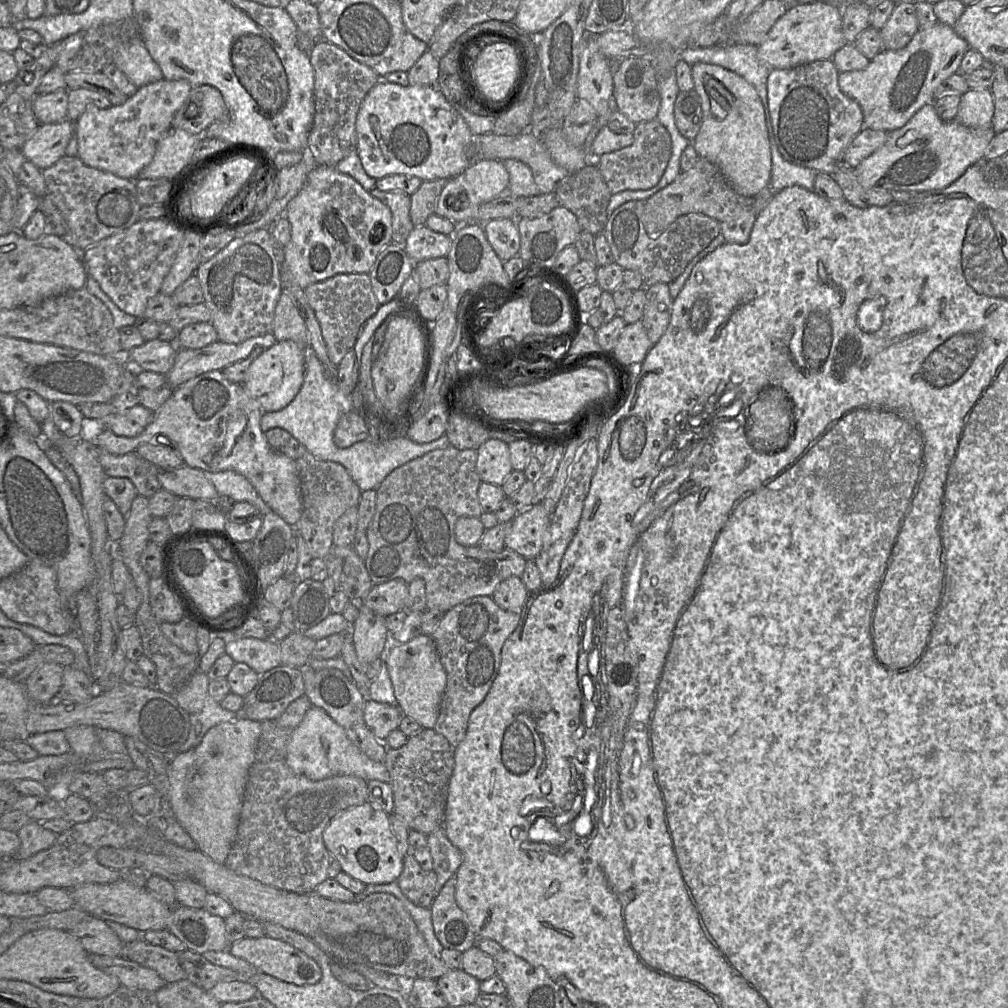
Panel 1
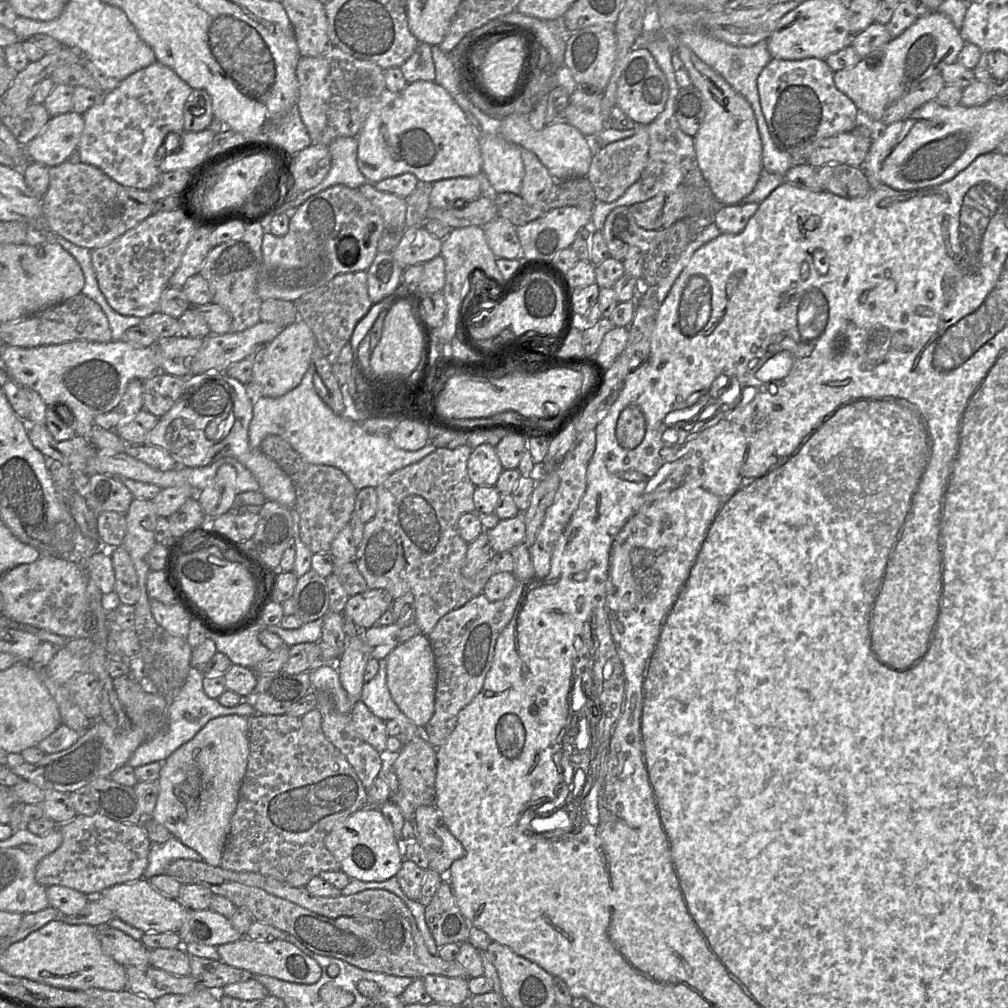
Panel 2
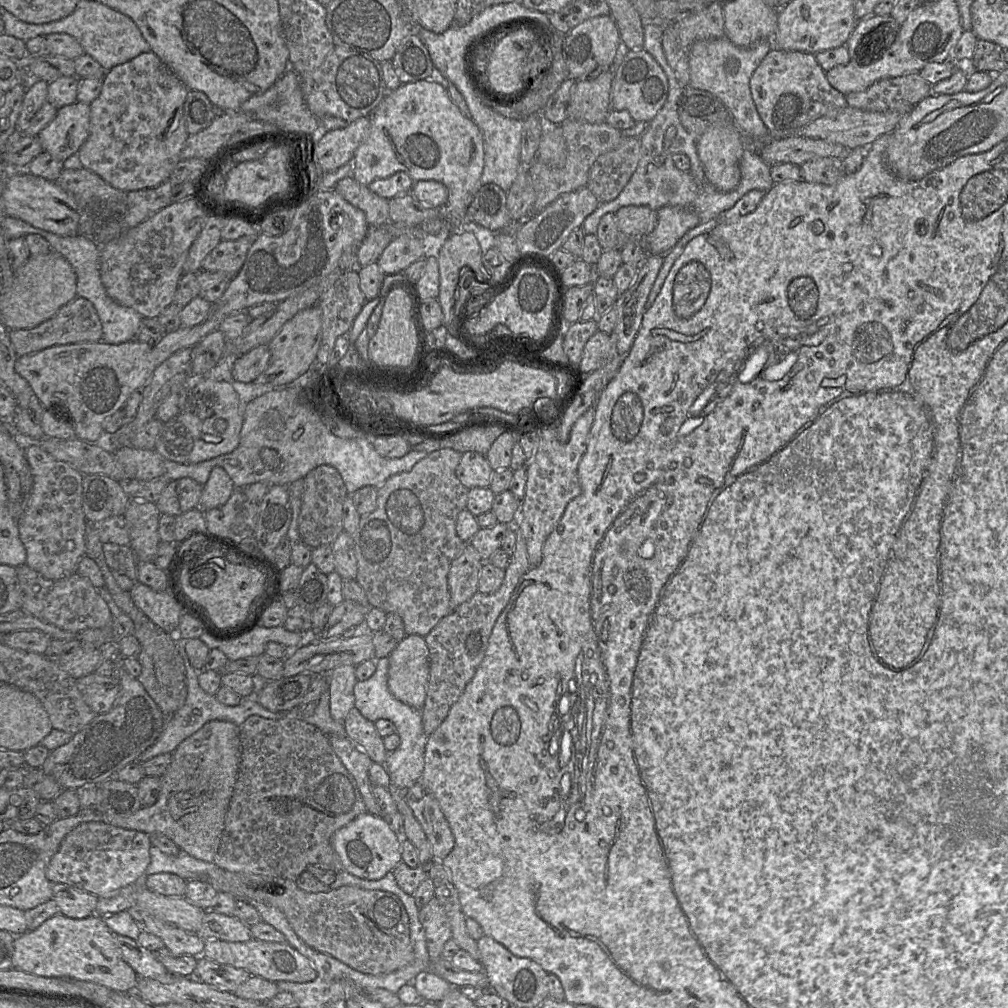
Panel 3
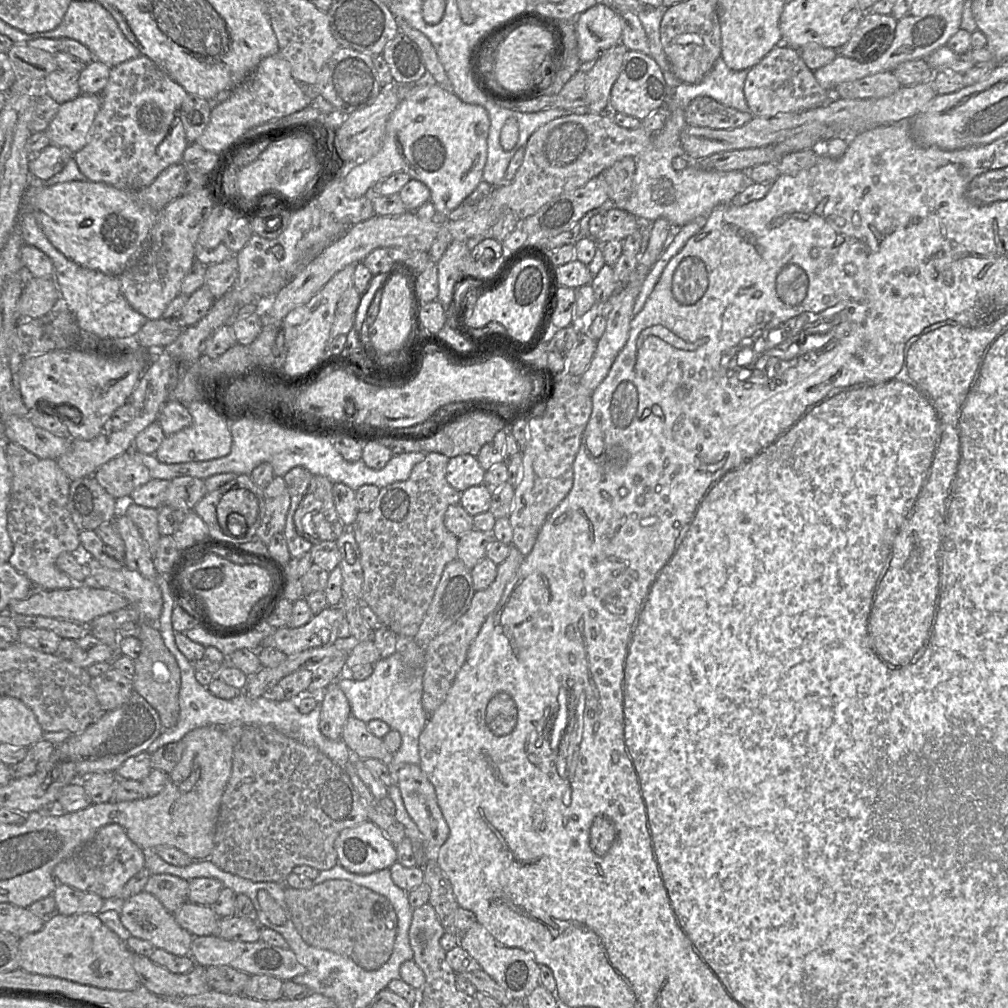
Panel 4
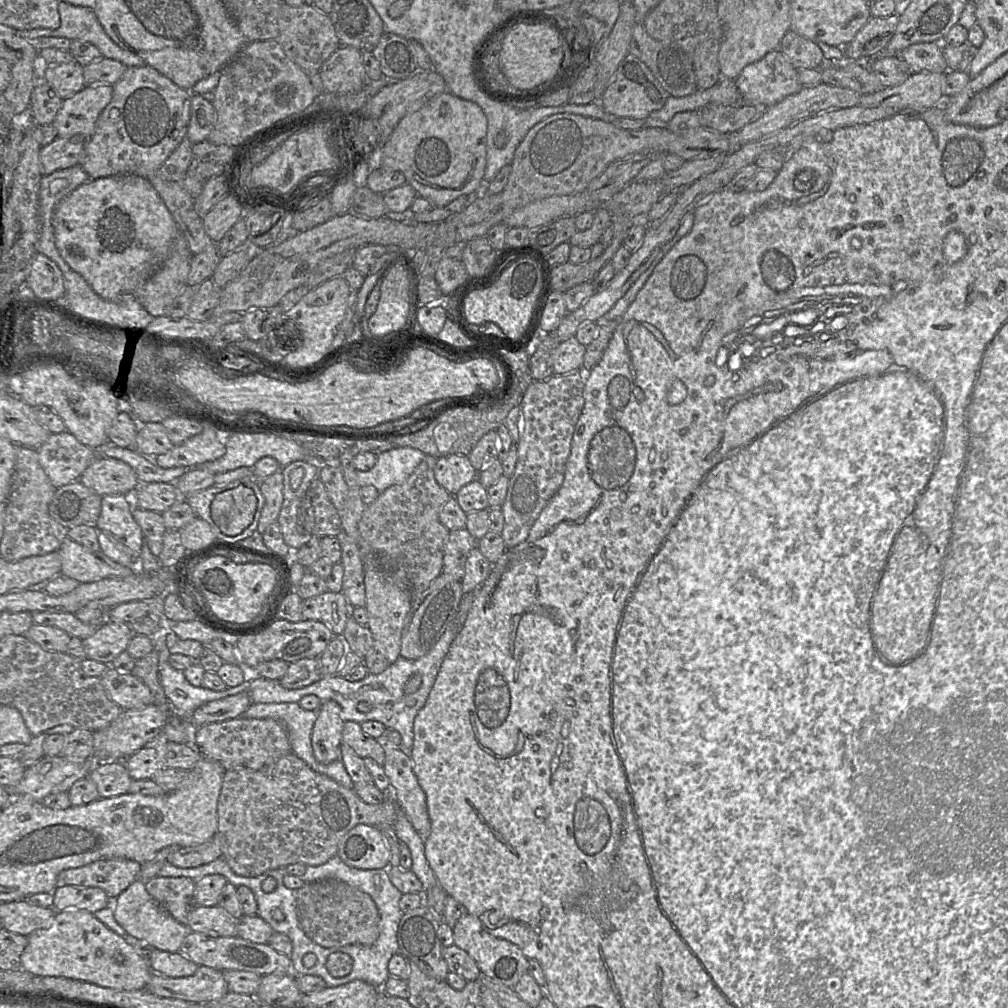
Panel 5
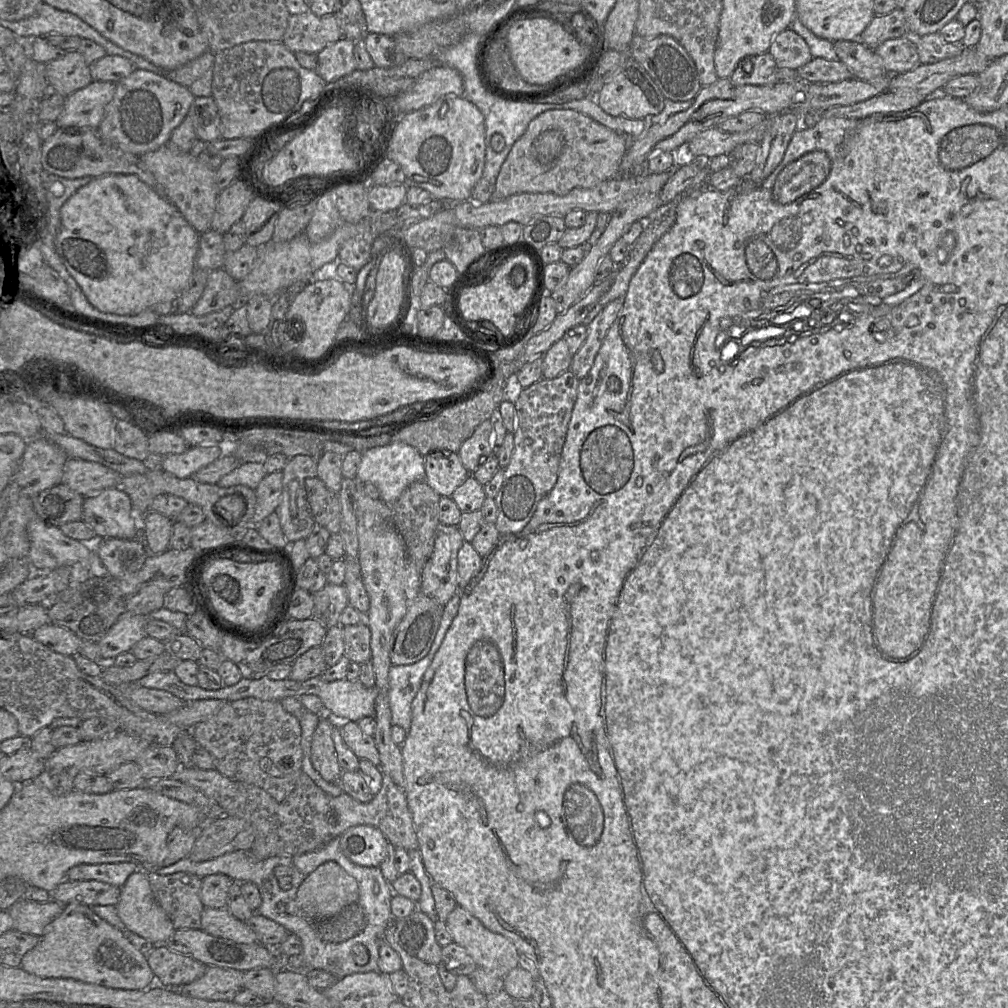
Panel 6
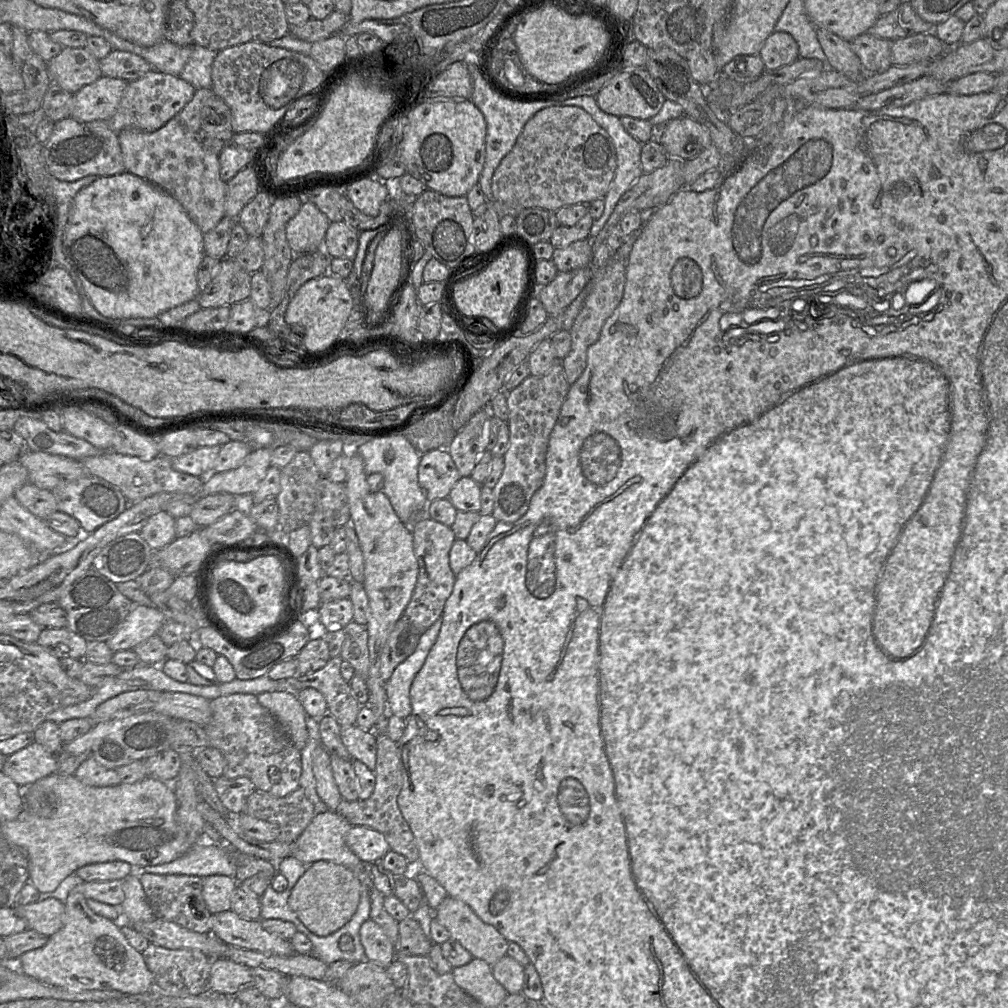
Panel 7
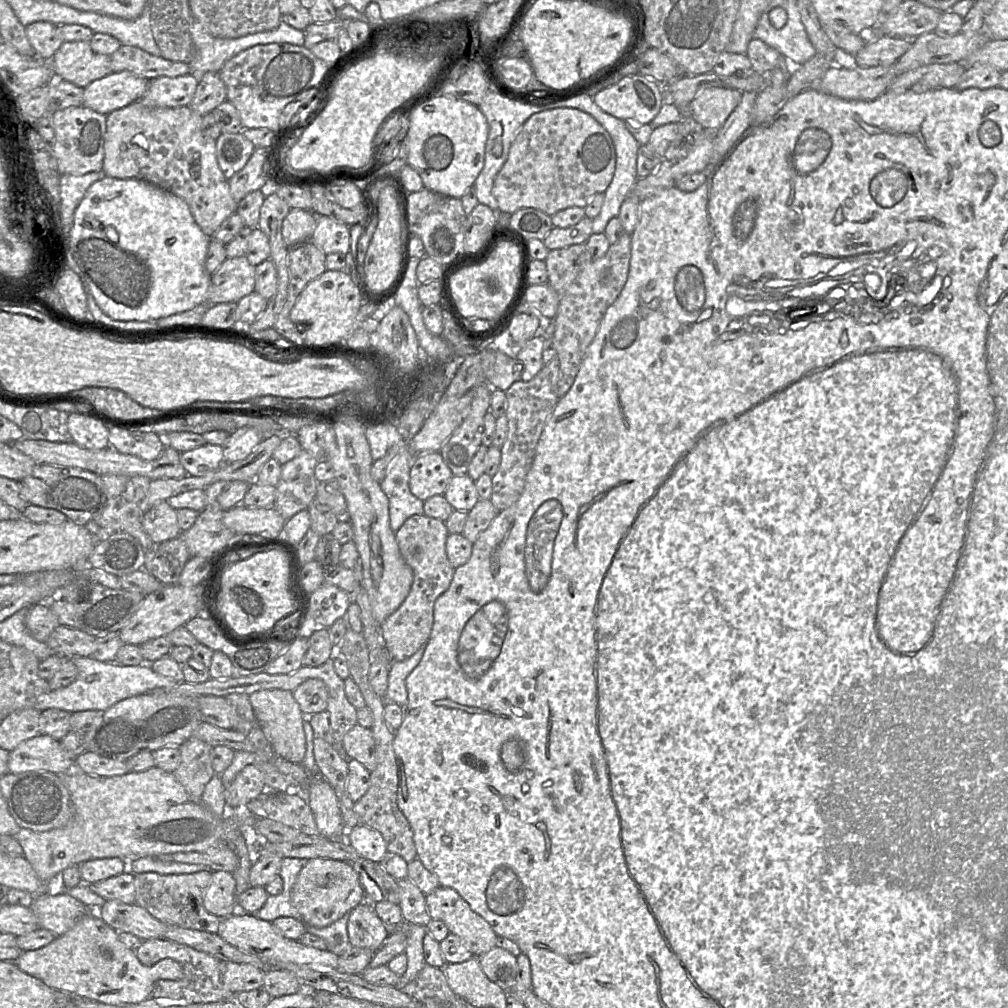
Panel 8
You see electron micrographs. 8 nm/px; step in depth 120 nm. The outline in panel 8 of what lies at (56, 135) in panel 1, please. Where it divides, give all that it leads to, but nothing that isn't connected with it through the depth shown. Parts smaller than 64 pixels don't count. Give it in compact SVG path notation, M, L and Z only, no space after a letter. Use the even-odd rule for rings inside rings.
M129 71L111 72L84 88L82 105L107 115L140 100L148 83L148 79Z

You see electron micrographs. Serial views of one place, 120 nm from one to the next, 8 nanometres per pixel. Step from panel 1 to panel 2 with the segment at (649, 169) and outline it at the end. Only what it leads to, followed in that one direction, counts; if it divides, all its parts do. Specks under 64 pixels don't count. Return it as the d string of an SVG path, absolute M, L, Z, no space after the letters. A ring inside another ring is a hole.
M636 126L636 134L600 147L593 155L586 178L591 182L597 201L611 203L636 183L647 165L649 133L647 126Z

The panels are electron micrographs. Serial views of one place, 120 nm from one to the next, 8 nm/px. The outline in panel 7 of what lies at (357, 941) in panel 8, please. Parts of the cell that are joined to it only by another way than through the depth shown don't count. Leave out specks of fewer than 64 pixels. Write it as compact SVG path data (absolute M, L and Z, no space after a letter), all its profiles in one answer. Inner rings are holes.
M371 918L361 925L359 935L366 959L383 968L394 961L396 952L393 944Z

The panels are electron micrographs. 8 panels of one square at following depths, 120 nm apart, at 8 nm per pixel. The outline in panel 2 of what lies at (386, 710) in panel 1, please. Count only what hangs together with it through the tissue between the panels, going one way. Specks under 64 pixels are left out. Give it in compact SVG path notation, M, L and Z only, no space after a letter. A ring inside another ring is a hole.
M357 701L350 712L352 723L359 736L379 753L386 749L389 737L386 721L374 715L362 701Z

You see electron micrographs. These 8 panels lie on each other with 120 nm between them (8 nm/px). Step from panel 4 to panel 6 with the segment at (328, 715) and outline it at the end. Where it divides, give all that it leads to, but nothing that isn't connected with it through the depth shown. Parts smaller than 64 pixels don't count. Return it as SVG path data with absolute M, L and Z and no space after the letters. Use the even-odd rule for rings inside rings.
M320 715L311 743L311 762L315 770L327 782L339 783L342 769L338 763L332 730L337 721L327 715Z

